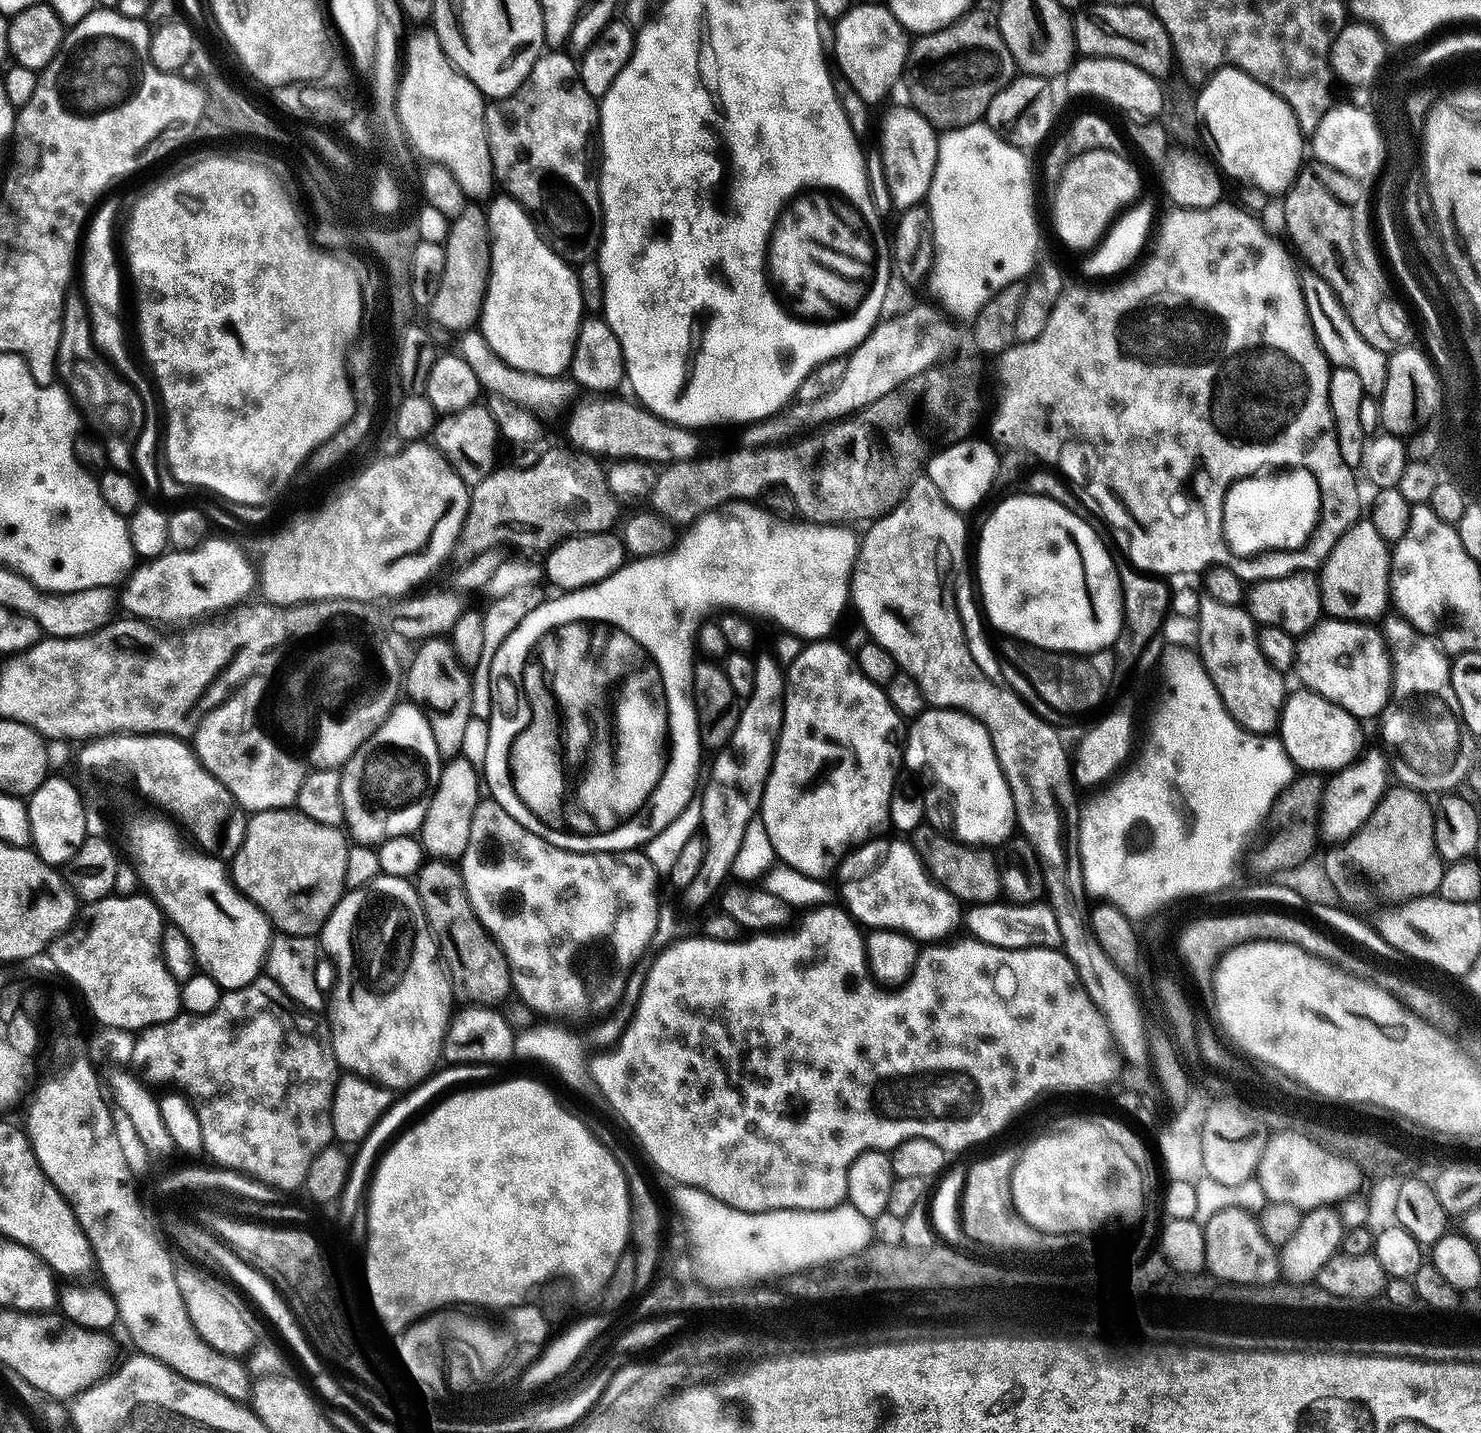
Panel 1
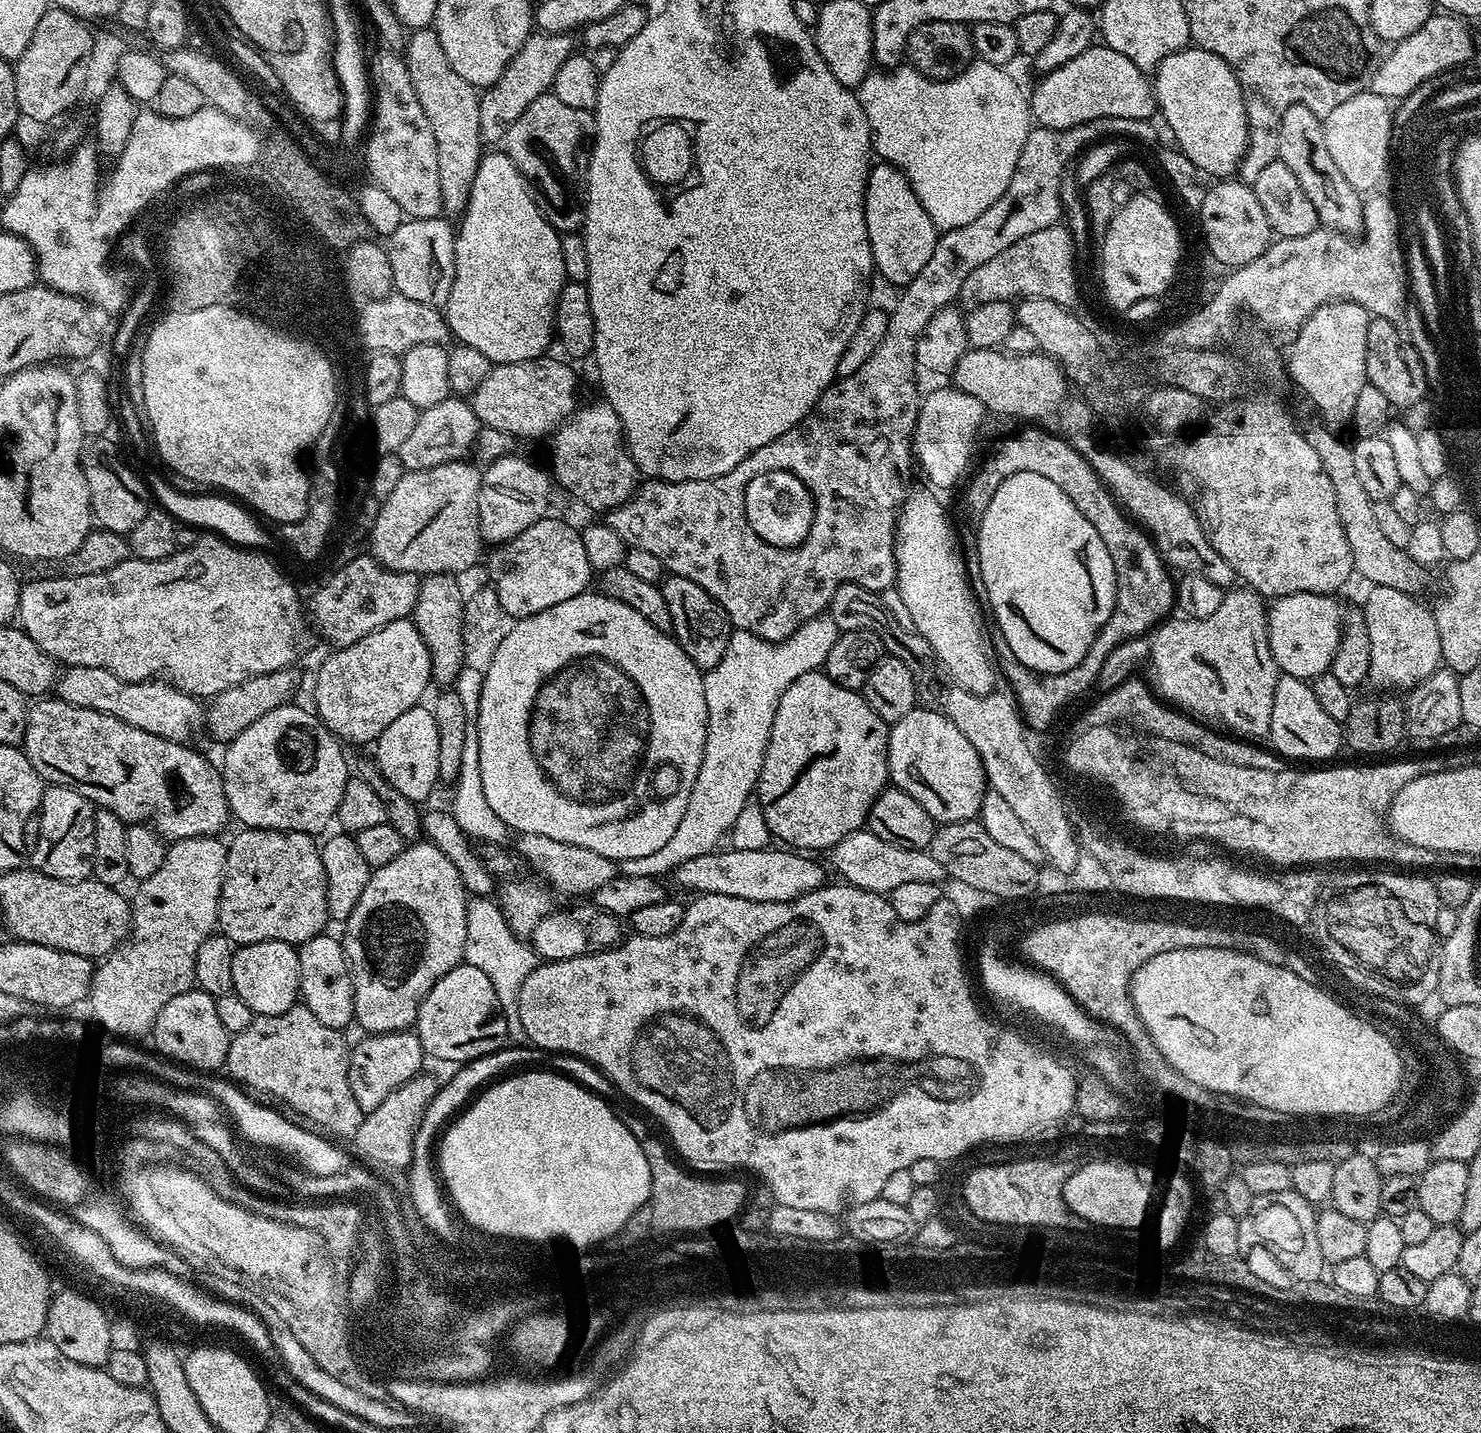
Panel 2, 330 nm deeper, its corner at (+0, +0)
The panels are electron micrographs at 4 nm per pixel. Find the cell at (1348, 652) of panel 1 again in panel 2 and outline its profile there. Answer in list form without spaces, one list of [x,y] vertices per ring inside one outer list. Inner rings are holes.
[[[1390,586],[1381,588],[1373,587],[1372,593],[1368,596],[1368,601],[1362,604],[1366,626],[1370,630],[1370,670],[1368,680],[1376,683],[1380,690],[1396,690],[1392,688],[1404,688],[1411,690],[1416,685],[1421,684],[1430,674],[1434,674],[1436,669],[1441,667],[1442,646],[1438,638],[1438,626],[1432,617],[1432,608],[1429,605],[1419,604],[1415,595],[1394,590]]]

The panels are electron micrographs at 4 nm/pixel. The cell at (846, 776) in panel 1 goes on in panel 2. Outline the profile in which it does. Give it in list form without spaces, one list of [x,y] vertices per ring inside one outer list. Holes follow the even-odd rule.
[[[823,671],[807,672],[806,674],[802,674],[794,682],[790,682],[790,686],[786,686],[786,690],[780,696],[778,710],[774,714],[774,722],[770,730],[768,749],[762,762],[760,779],[757,780],[754,789],[754,795],[759,800],[759,806],[762,814],[765,816],[766,826],[771,832],[771,835],[781,845],[787,846],[792,850],[810,850],[806,848],[824,848],[823,850],[831,850],[835,844],[842,842],[842,838],[846,838],[852,832],[861,831],[865,827],[874,802],[880,797],[881,792],[884,791],[890,780],[888,774],[889,731],[890,726],[888,723],[882,718],[878,718],[878,714],[874,714],[874,710],[870,710],[870,706],[865,702],[863,695],[859,691],[844,688],[841,684],[836,684],[829,676],[825,676]]]

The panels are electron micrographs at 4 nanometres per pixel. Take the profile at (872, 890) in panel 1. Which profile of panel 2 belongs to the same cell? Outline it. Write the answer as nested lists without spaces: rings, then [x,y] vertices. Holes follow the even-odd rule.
[[[767,846],[756,850],[729,847],[727,851],[707,852],[698,858],[690,858],[690,862],[682,862],[682,866],[678,866],[670,873],[670,880],[673,880],[678,887],[692,892],[691,894],[726,894],[730,898],[746,898],[750,902],[790,902],[823,888],[826,883],[825,865],[823,863],[820,865],[816,860],[810,860],[806,857],[809,855],[801,854],[796,850],[785,850],[780,846]]]

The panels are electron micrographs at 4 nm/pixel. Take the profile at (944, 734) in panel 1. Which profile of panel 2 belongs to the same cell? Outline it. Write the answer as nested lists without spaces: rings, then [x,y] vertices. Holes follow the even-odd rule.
[[[918,706],[906,714],[906,718],[891,725],[888,733],[888,774],[895,787],[922,802],[932,819],[940,824],[959,824],[962,820],[971,820],[980,815],[980,804],[986,793],[984,767],[966,734],[962,734],[962,730],[958,730],[958,726],[954,726],[943,711],[931,712],[924,706]]]

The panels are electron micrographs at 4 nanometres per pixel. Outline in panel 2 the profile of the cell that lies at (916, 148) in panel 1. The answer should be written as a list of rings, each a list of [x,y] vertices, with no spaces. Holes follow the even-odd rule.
[[[876,162],[869,167],[868,180],[864,184],[864,217],[875,271],[885,272],[889,282],[897,286],[909,284],[913,274],[922,270],[926,262],[930,262],[930,254],[934,254],[934,246],[938,239],[938,230],[930,214],[926,214],[926,210],[920,205],[920,199],[914,194],[910,182],[892,164]]]

